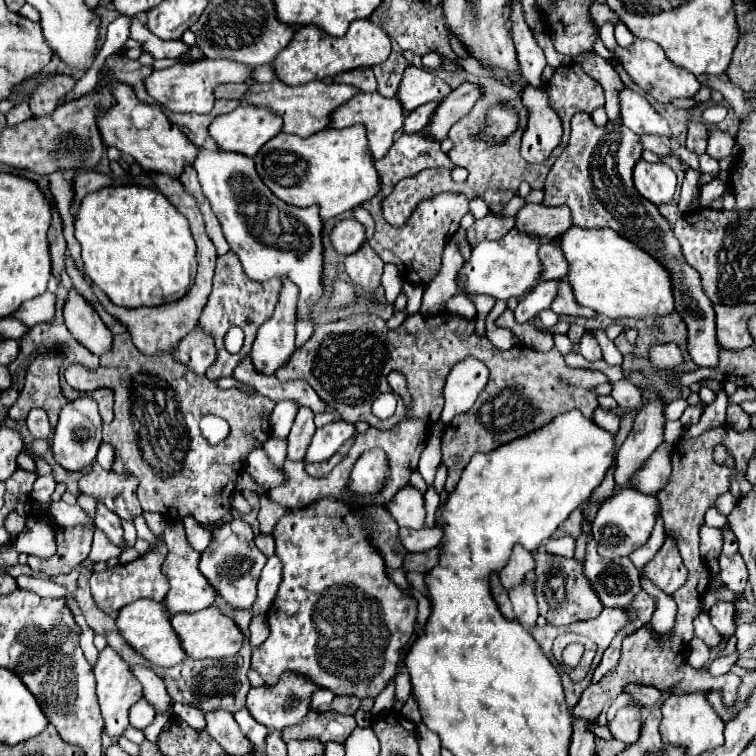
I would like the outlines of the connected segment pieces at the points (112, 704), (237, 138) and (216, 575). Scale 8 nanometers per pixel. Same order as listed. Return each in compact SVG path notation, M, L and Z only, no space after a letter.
M104 647L98 653L98 661L94 665L94 675L96 675L96 697L98 697L98 705L100 705L100 713L104 719L104 731L108 733L108 737L112 739L120 739L122 733L126 731L128 723L128 711L130 707L142 699L142 685L138 683L138 679L130 673L128 663L110 647Z
M240 105L232 113L218 115L208 131L222 151L254 157L266 141L278 135L280 117L272 117L268 109L252 109L252 105Z
M232 519L222 527L212 529L212 541L200 555L198 569L214 587L214 591L226 601L232 609L250 609L252 601L256 601L256 581L264 567L266 557L254 545L254 533L248 523L242 519Z

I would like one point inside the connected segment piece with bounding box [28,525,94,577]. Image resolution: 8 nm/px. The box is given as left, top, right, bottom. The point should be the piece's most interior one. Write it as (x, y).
(73, 544)

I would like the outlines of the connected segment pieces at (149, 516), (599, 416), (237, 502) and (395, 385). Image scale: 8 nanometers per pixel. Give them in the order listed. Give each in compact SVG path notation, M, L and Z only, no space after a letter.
M144 513L144 519L146 519L150 531L152 531L156 537L160 537L160 535L164 533L166 521L160 517L160 513Z
M600 407L600 409L596 409L596 413L594 413L594 421L596 421L602 429L606 429L608 433L612 433L612 435L616 435L616 433L618 433L620 419L618 419L612 411L604 411L602 407Z
M235 491L230 498L233 510L237 511L240 515L245 515L251 511L250 505L244 498L241 492Z
M392 371L392 375L388 375L388 385L390 385L390 389L392 389L396 395L400 395L400 397L402 397L402 401L404 401L406 405L410 405L412 397L410 397L410 393L408 393L408 387L406 387L406 377L404 377L402 373Z

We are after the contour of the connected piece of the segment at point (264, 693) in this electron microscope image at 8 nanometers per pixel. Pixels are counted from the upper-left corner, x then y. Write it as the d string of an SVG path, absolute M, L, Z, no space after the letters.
M284 673L280 683L268 689L256 687L248 691L246 707L250 715L268 729L282 729L288 725L296 725L308 713L308 701L312 691L320 687L312 685L312 681L304 681L304 677L292 677L292 673Z

